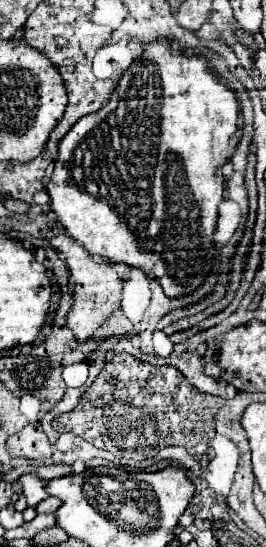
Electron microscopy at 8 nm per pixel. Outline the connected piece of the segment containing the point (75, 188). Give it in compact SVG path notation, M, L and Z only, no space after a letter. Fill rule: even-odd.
M148 45L148 49L136 59L136 63L130 65L130 69L120 77L118 87L114 91L114 97L110 97L110 105L102 107L98 113L90 113L82 117L70 133L62 139L62 151L58 149L58 159L54 165L54 171L50 175L50 181L46 183L46 193L50 195L50 209L56 213L58 223L66 229L66 233L78 241L88 253L100 255L104 259L110 259L114 263L128 263L144 271L154 271L156 279L160 281L164 293L168 297L178 297L194 291L198 285L202 285L206 273L210 273L212 259L216 255L212 233L216 229L216 217L218 217L218 205L224 199L224 175L222 165L232 157L234 147L240 141L240 129L238 129L238 101L234 91L228 87L228 83L220 79L216 73L210 71L208 63L202 57L196 55L184 55L184 51L172 53L168 45Z

